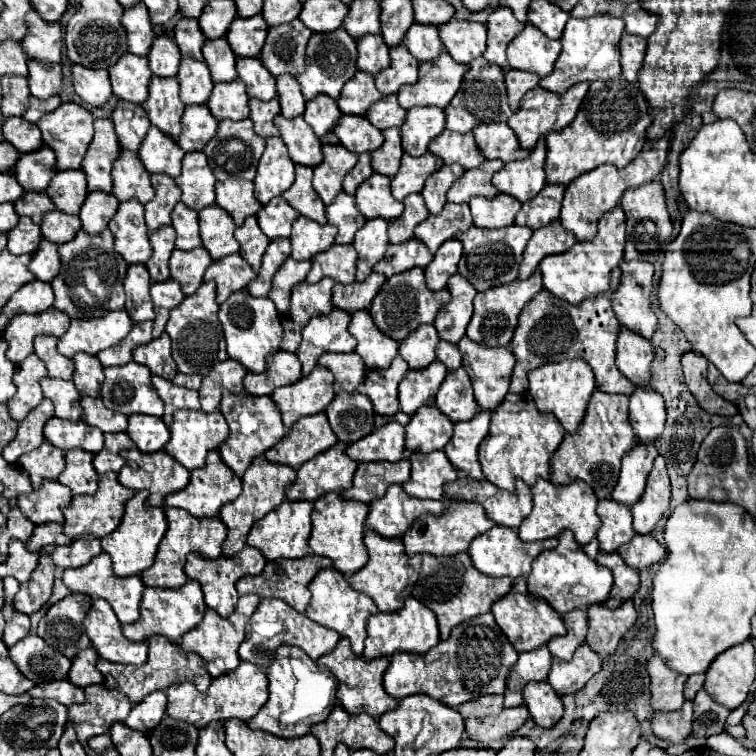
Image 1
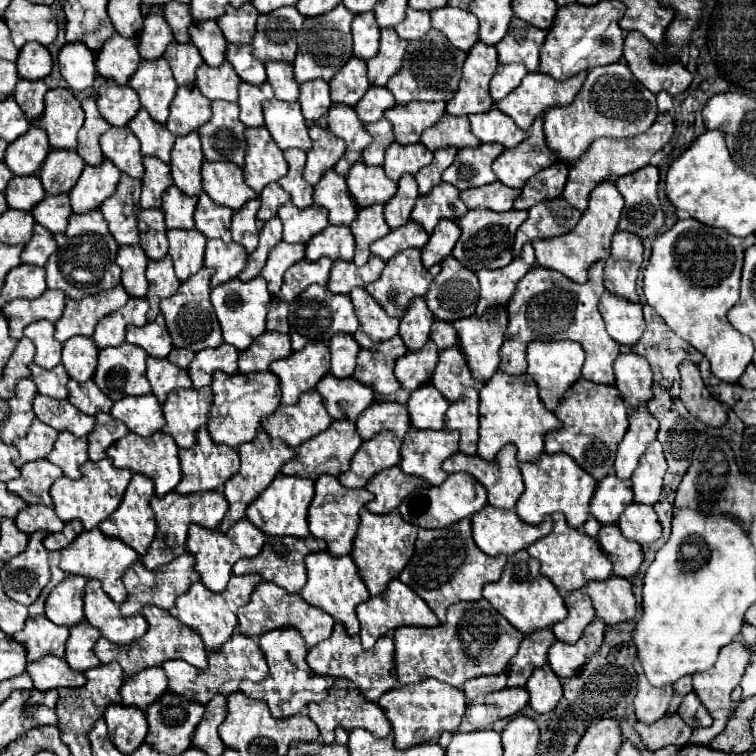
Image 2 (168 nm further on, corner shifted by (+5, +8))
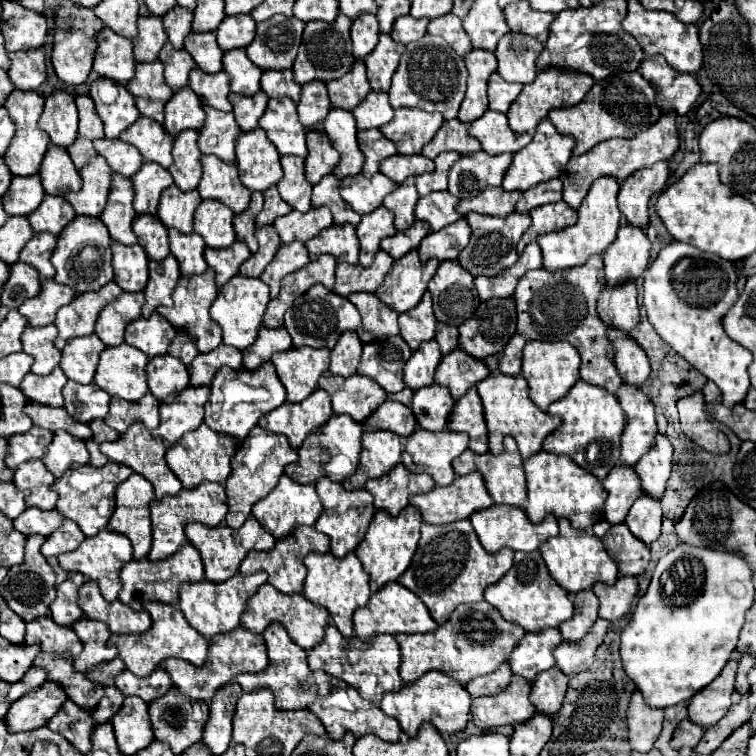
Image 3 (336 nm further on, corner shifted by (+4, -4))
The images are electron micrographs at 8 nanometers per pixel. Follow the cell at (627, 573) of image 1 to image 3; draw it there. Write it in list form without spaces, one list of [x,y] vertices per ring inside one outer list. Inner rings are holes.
[[[624,524],[610,526],[602,542],[608,554],[618,564],[620,576],[640,576],[646,570],[650,562],[650,550],[646,544],[634,538]]]

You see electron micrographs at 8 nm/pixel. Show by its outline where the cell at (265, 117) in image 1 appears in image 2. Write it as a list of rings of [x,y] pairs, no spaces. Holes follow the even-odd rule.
[[[241,82],[239,84],[239,106],[241,106],[241,122],[245,126],[263,126],[263,110],[261,102],[273,98],[273,90],[269,82],[263,82],[259,86]]]

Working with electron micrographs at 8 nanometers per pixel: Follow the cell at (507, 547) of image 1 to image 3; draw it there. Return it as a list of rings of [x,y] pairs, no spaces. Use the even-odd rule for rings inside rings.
[[[492,504],[484,510],[478,510],[470,516],[470,522],[478,534],[480,544],[488,554],[496,554],[502,548],[510,548],[514,552],[532,552],[538,550],[540,544],[552,536],[558,534],[558,522],[554,516],[548,516],[542,524],[530,524],[526,518],[524,508],[518,506],[504,506],[504,504]]]

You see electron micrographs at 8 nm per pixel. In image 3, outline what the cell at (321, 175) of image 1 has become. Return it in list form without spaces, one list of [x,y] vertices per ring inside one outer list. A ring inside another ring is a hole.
[[[310,130],[306,134],[308,156],[306,156],[306,180],[310,184],[318,184],[322,176],[330,174],[340,162],[340,154],[332,148],[328,136],[324,132]]]

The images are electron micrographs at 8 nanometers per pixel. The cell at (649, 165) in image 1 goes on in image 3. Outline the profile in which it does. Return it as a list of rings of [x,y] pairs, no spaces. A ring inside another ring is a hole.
[[[674,112],[662,114],[656,124],[642,130],[638,136],[634,136],[630,140],[612,138],[612,140],[600,142],[600,144],[596,144],[596,148],[584,152],[580,156],[572,156],[568,160],[568,164],[564,166],[564,172],[560,172],[560,180],[564,184],[564,202],[570,208],[578,210],[594,180],[598,180],[602,176],[610,176],[610,178],[616,178],[622,182],[628,176],[632,176],[632,172],[636,172],[638,168],[646,168],[646,166],[656,164],[660,160],[672,158],[674,152],[678,150],[678,146],[680,146],[680,140],[678,140],[678,128],[676,128],[676,114]]]

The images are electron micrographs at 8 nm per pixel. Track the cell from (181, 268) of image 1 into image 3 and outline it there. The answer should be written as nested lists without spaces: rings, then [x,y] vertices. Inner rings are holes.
[[[168,230],[170,238],[170,250],[174,258],[180,264],[182,276],[194,276],[204,274],[208,270],[208,264],[204,262],[204,240],[198,234],[180,234],[176,230]]]

